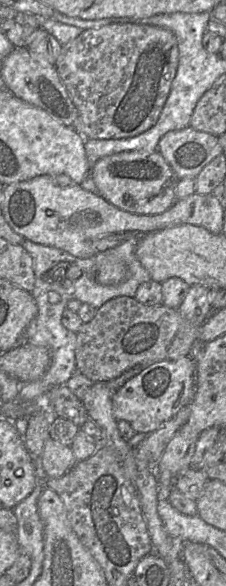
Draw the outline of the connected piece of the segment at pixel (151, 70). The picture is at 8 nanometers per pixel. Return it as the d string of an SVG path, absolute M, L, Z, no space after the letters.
M121 23L87 29L62 46L56 68L78 115L74 129L85 139L138 136L158 121L178 66L178 42L168 29Z

